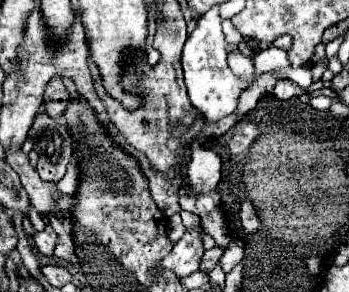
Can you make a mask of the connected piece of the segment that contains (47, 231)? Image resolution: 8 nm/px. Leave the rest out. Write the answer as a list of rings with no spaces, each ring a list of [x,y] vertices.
[[[46,223],[44,231],[34,233],[34,243],[36,243],[38,251],[40,251],[40,253],[44,253],[44,255],[52,255],[52,253],[54,253],[56,239],[58,239],[58,235],[54,233],[54,229],[52,229],[52,225],[50,225],[50,223]]]

